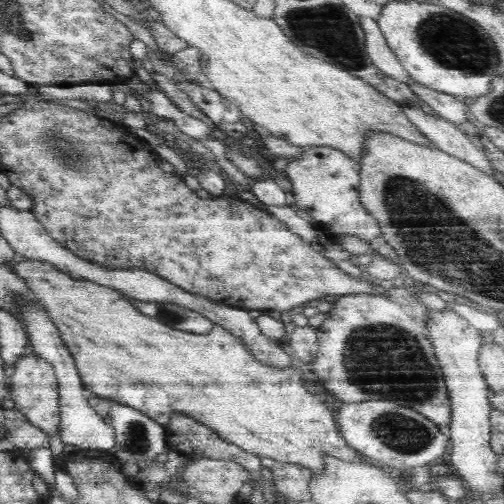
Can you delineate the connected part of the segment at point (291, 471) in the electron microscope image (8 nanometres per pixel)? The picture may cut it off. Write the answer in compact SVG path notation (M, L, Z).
M260 457L264 467L274 475L274 492L282 499L296 502L311 500L309 480L313 474L300 463L283 462L280 459Z

